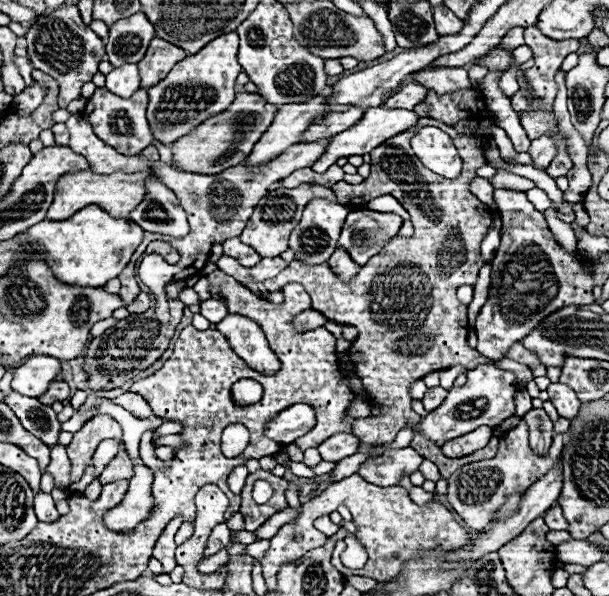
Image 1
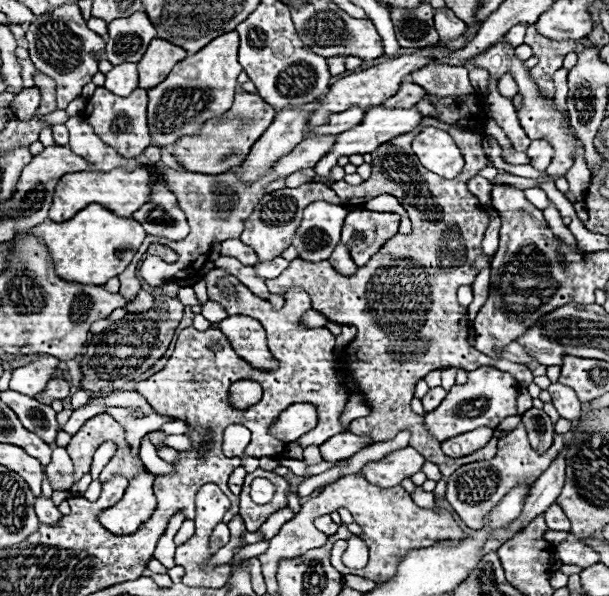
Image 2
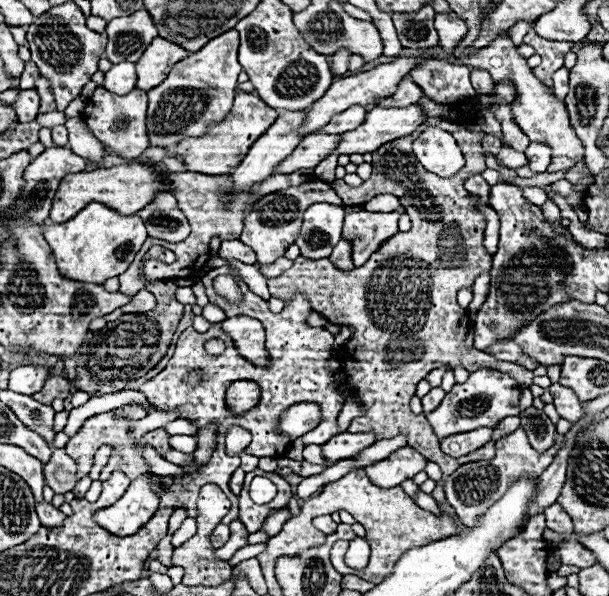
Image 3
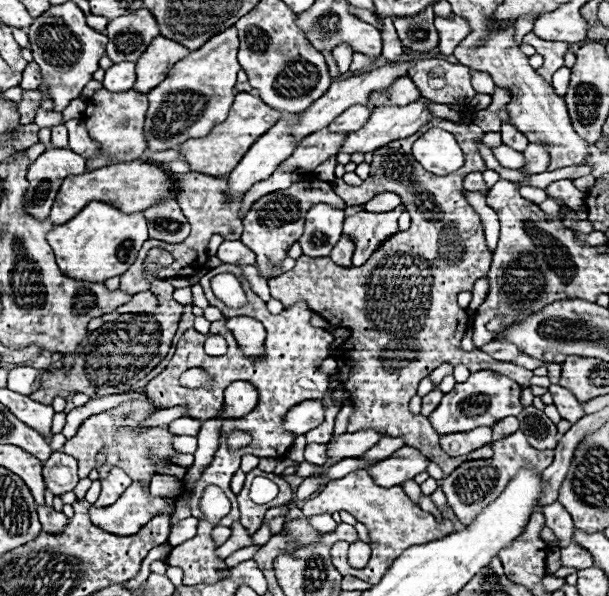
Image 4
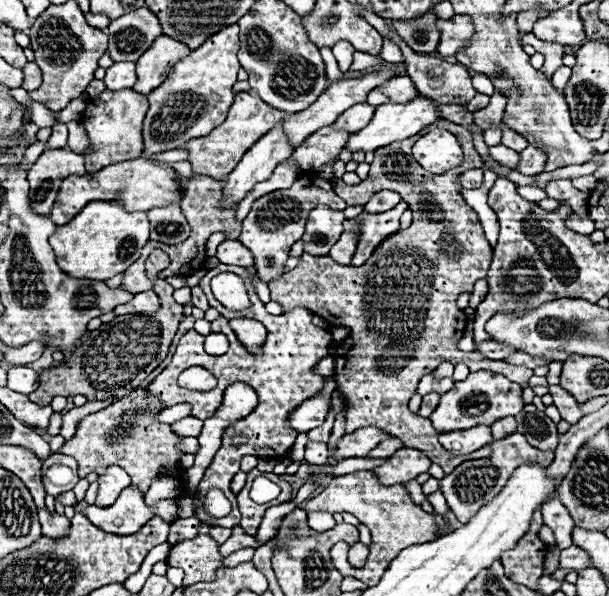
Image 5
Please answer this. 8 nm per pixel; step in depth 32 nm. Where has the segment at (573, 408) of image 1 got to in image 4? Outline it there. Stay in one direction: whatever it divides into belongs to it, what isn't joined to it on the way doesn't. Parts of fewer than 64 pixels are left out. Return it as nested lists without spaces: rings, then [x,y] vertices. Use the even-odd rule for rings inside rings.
[[[552,384],[548,390],[554,396],[554,406],[558,408],[558,412],[560,412],[560,416],[564,420],[568,420],[568,422],[574,424],[574,422],[578,422],[584,416],[582,404],[576,400],[574,394],[570,394],[570,390],[562,388],[560,384]]]

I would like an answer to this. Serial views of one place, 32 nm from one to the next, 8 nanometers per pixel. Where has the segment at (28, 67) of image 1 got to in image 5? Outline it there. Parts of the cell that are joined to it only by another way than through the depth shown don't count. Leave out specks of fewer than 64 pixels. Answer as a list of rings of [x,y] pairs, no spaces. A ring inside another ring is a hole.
[[[27,62],[23,68],[24,81],[22,88],[26,91],[34,91],[40,84],[42,84],[42,74],[40,74],[40,68],[34,64],[34,62]]]

